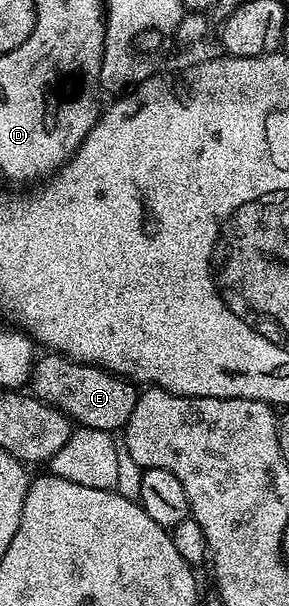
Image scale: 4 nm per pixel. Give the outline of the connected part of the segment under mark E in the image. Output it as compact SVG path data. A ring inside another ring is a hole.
M42 355L37 357L28 381L29 391L37 400L58 408L75 425L84 428L95 428L111 434L125 429L138 401L139 389L131 381L124 376L117 376L115 372L108 372L97 364L81 364L71 356Z

